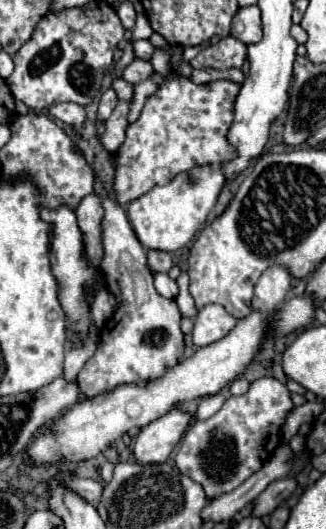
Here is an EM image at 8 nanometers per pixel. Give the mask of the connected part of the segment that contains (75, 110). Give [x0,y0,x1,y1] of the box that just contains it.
[47,102,85,126]

